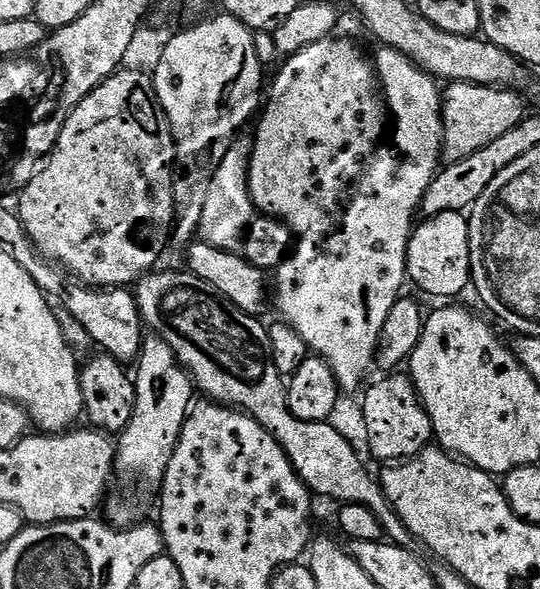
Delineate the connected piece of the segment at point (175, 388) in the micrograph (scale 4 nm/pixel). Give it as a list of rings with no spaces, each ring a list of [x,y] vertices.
[[[150,334],[143,339],[142,351],[136,361],[136,367],[138,367],[138,373],[135,371],[132,376],[136,394],[134,413],[128,426],[117,437],[114,470],[117,479],[122,479],[126,484],[158,490],[162,487],[162,479],[168,470],[168,462],[172,462],[172,454],[180,442],[180,434],[186,417],[189,416],[191,407],[195,403],[196,389],[194,381],[190,379],[190,375],[176,358],[172,346],[168,346],[168,342],[164,342],[159,336]]]

